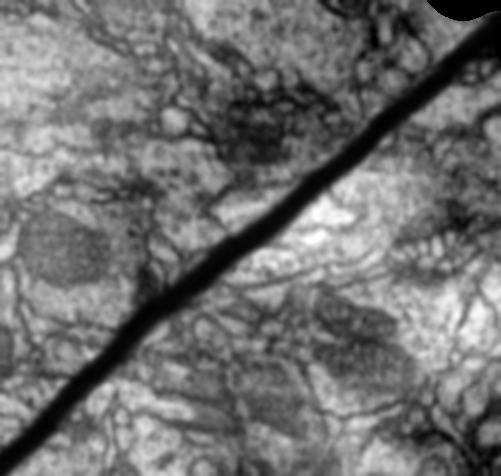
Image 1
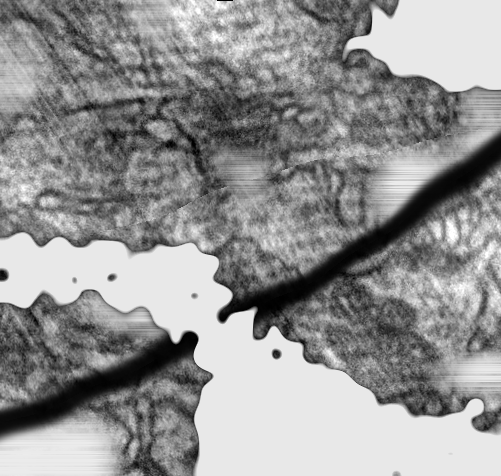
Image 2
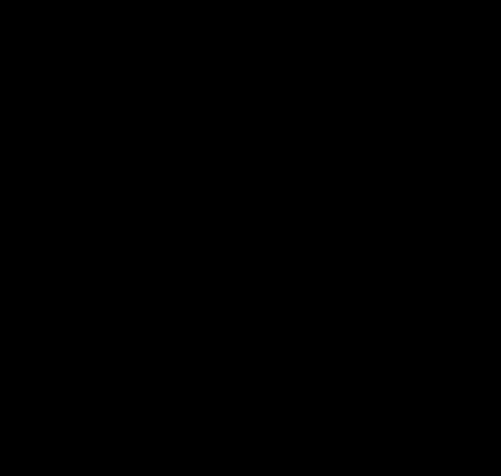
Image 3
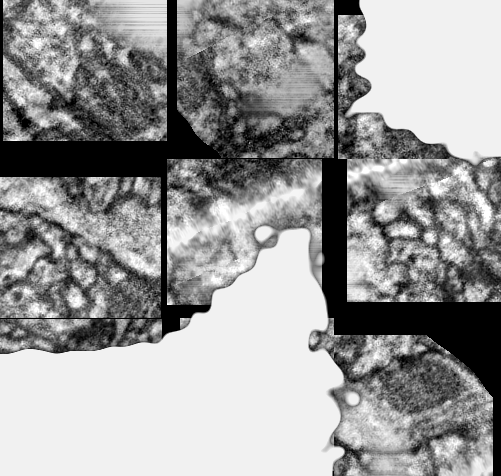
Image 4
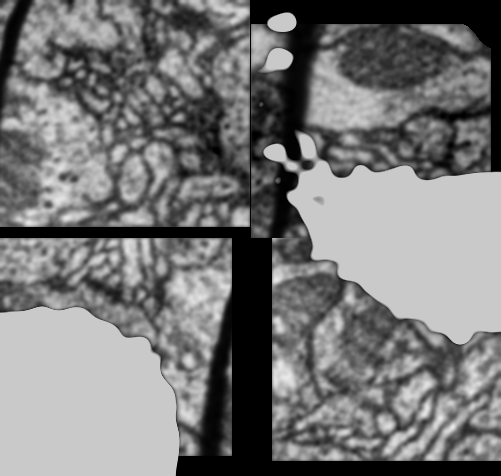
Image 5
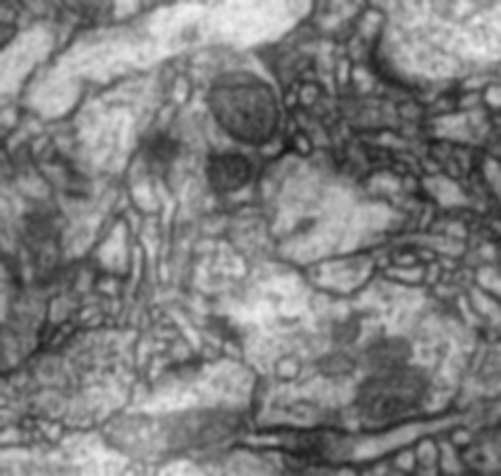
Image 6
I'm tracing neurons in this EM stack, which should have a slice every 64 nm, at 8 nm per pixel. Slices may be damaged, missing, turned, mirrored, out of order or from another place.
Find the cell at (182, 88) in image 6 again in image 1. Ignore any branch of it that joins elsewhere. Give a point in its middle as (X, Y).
(174, 122)

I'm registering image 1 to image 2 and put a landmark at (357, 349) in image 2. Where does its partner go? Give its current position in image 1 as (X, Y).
(342, 363)

